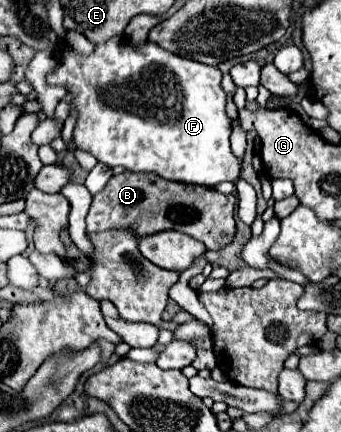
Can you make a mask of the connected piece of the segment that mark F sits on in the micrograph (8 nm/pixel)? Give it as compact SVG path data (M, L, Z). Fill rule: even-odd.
M119 35L119 37L113 37L109 39L107 43L101 43L95 47L95 51L91 55L79 55L77 51L73 49L63 49L61 51L61 63L59 67L47 77L47 81L51 85L65 85L71 95L73 95L73 101L71 105L75 105L77 113L79 113L79 119L77 119L77 125L75 125L75 131L73 131L73 139L77 143L79 149L83 151L89 151L93 157L97 157L97 161L109 165L109 167L117 167L121 165L123 169L127 171L135 171L135 173L155 173L163 179L169 179L169 181L179 181L179 183L195 183L195 185L205 185L205 187L215 187L223 181L235 181L239 179L239 171L241 171L241 161L233 155L231 151L231 145L229 145L229 135L231 135L231 119L227 117L225 113L225 91L221 87L221 71L217 67L211 67L211 65L203 65L203 63L197 63L197 61L191 61L191 59L185 59L185 57L179 57L175 53L169 53L165 49L161 49L159 45L153 45L153 43L143 43L143 45L127 45L127 41Z

